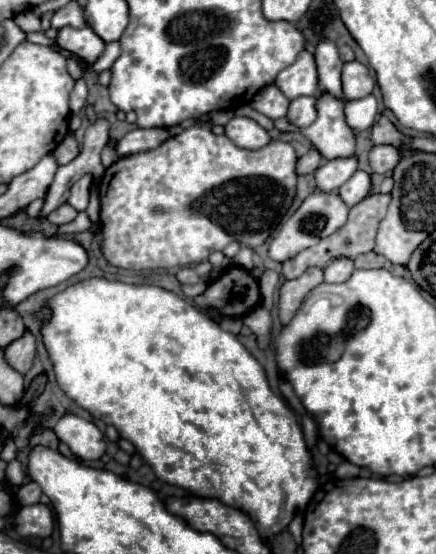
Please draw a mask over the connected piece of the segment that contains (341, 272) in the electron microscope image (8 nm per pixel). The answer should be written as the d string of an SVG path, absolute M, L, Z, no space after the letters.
M335 258L325 266L325 282L337 284L337 282L347 282L349 276L353 274L355 266L353 260L349 258Z

